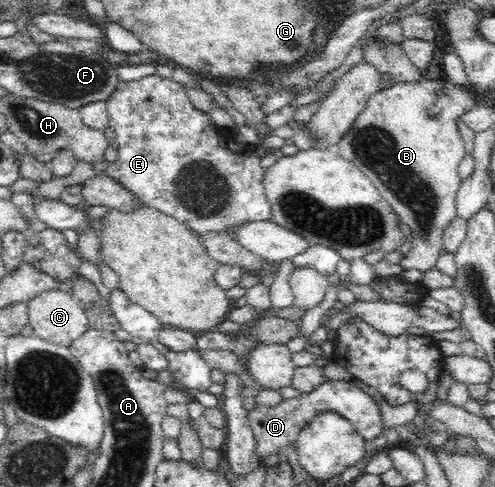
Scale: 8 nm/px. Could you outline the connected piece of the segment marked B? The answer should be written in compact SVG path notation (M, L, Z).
M444 76L439 80L420 78L415 82L394 82L389 88L381 89L370 96L370 100L366 104L366 107L364 107L364 111L360 113L355 123L352 123L350 131L338 141L336 147L340 157L354 163L356 167L371 180L371 183L377 188L379 194L399 215L400 220L410 227L413 235L413 239L410 241L410 243L412 243L412 249L410 249L409 253L405 256L408 261L400 261L400 263L398 263L402 269L418 269L418 271L424 273L425 271L430 271L438 264L438 259L444 250L443 240L441 238L442 233L445 227L457 216L456 194L458 194L458 189L460 189L460 185L462 185L462 180L458 174L458 167L462 158L466 156L466 151L463 139L459 133L458 121L464 113L467 113L472 107L475 107L477 102L478 100L475 97L475 93L471 91L469 86L452 83L452 81L447 80Z

